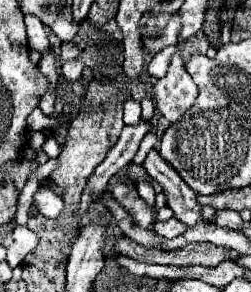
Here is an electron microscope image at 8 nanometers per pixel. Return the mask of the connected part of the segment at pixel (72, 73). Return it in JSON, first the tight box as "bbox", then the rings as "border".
{"bbox":[62,60,84,80],"border":[[[66,60],[62,64],[62,76],[66,80],[78,80],[82,76],[82,68],[84,68],[84,64],[80,60]]]}

